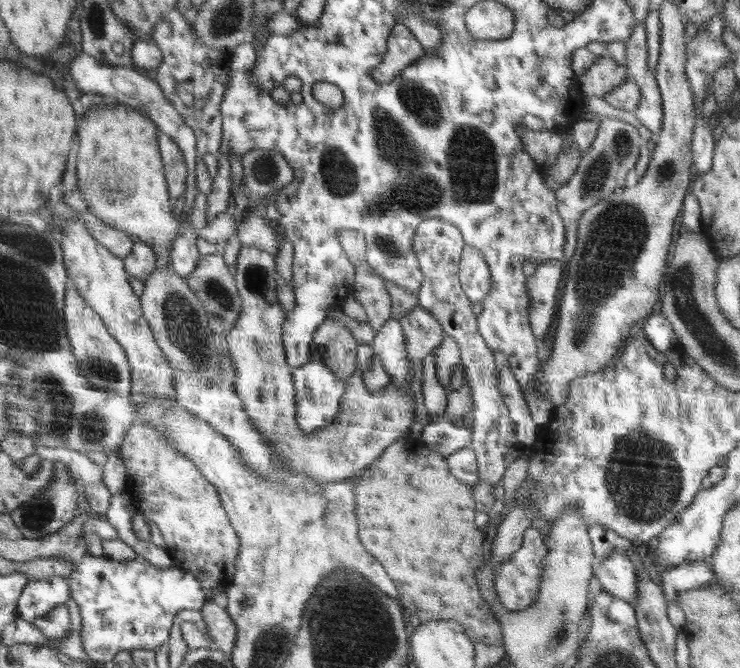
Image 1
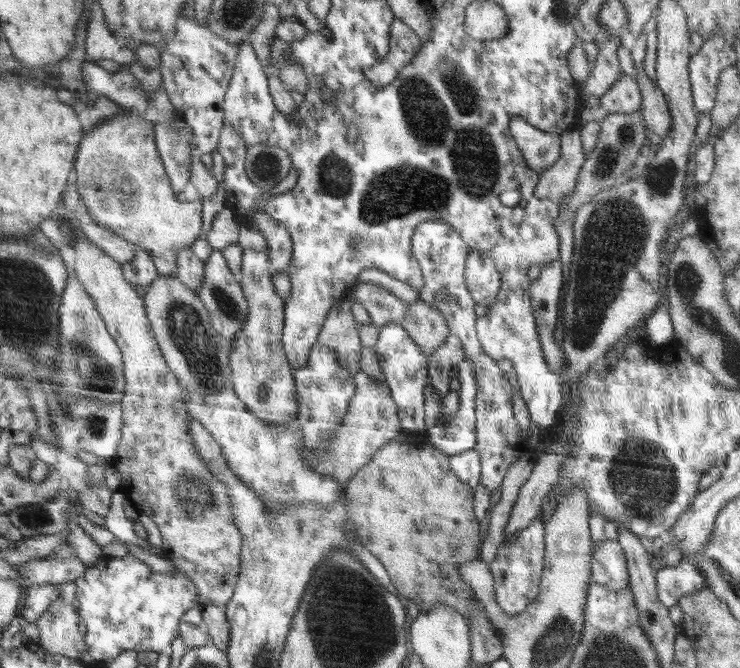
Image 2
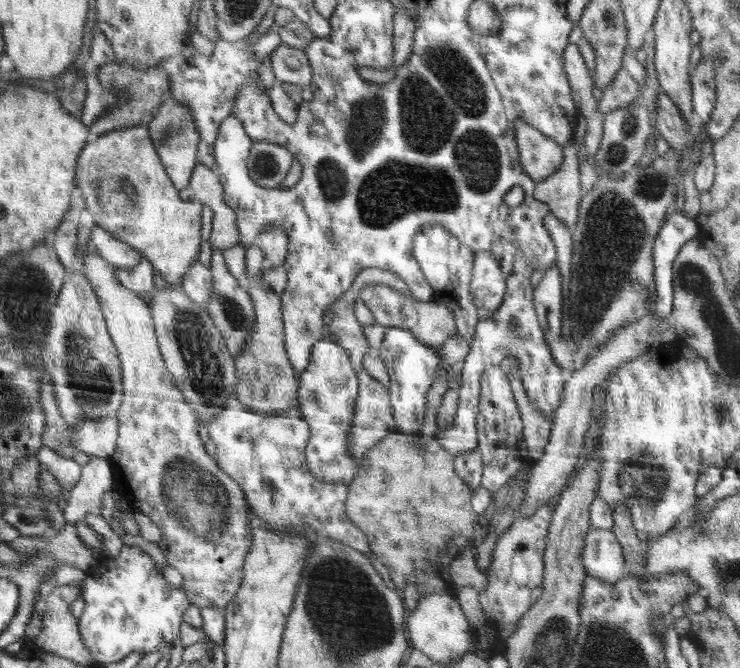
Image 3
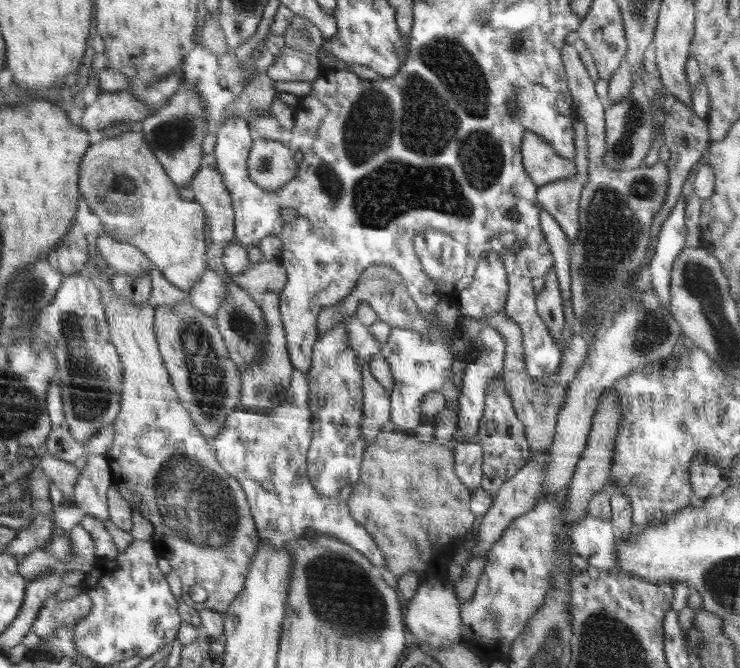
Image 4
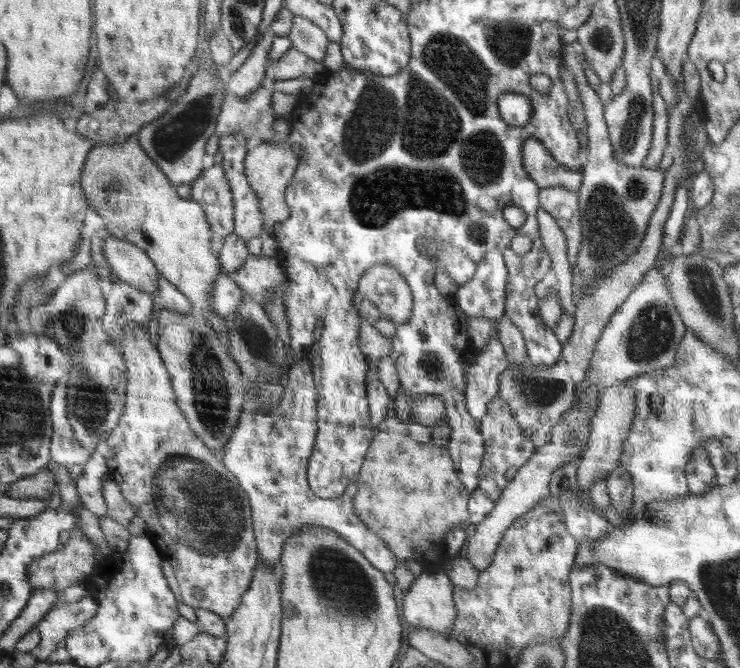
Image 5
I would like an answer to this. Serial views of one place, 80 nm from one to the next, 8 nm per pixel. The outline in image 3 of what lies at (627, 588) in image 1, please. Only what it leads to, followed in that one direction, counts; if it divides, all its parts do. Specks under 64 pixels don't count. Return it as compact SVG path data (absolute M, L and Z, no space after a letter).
M589 524L589 531L583 541L583 566L590 577L610 584L622 579L623 550L612 530L600 530Z

